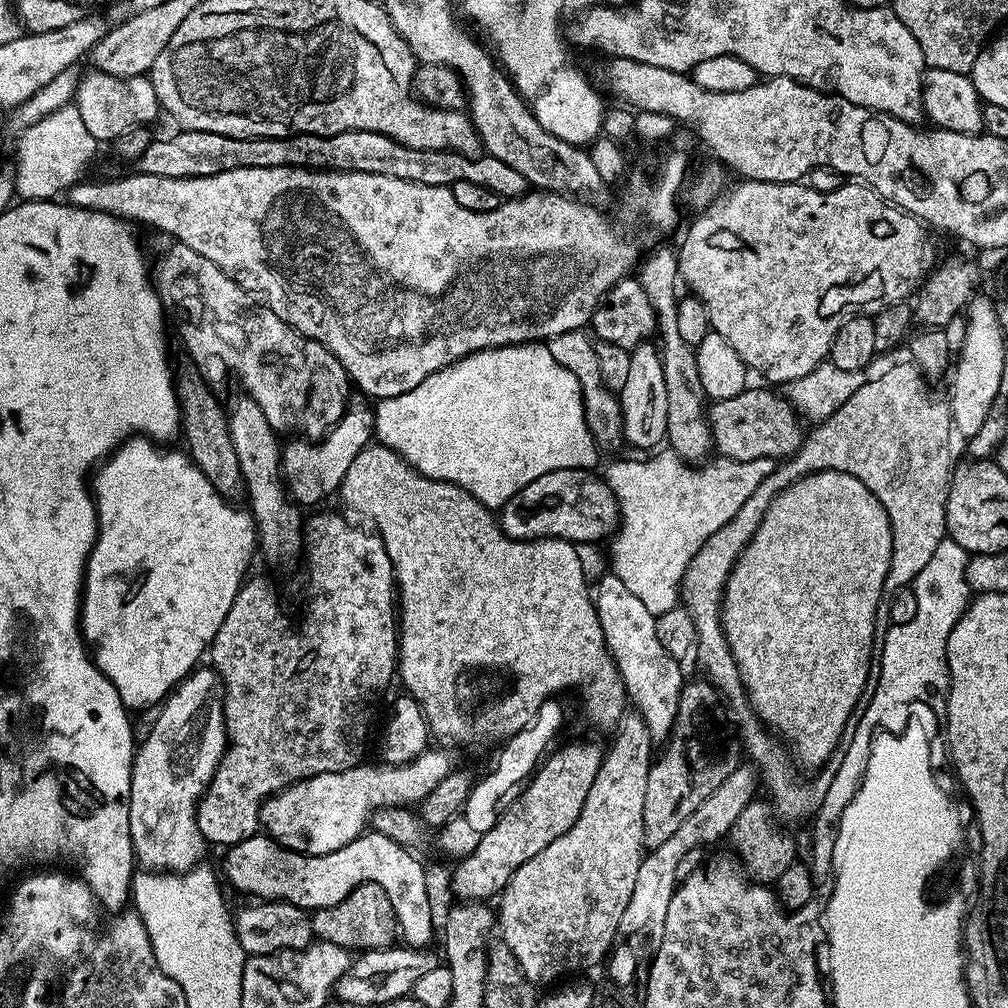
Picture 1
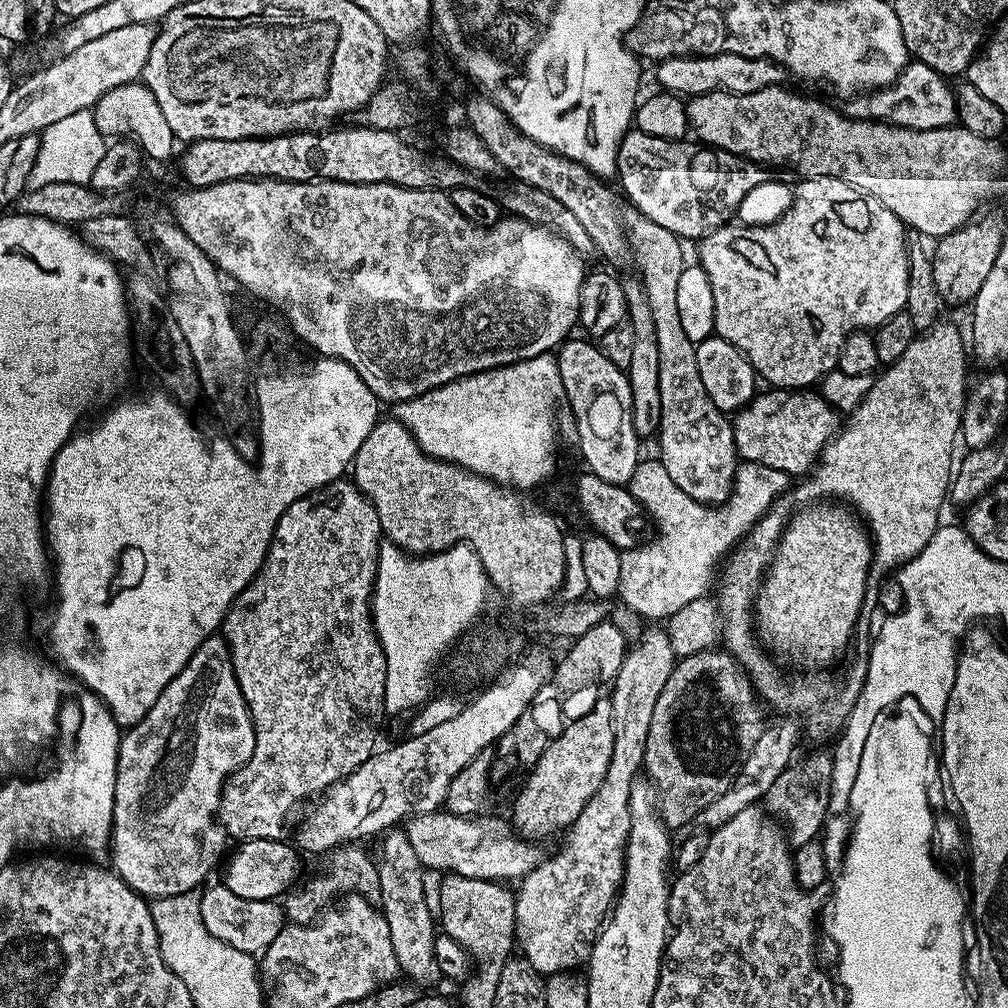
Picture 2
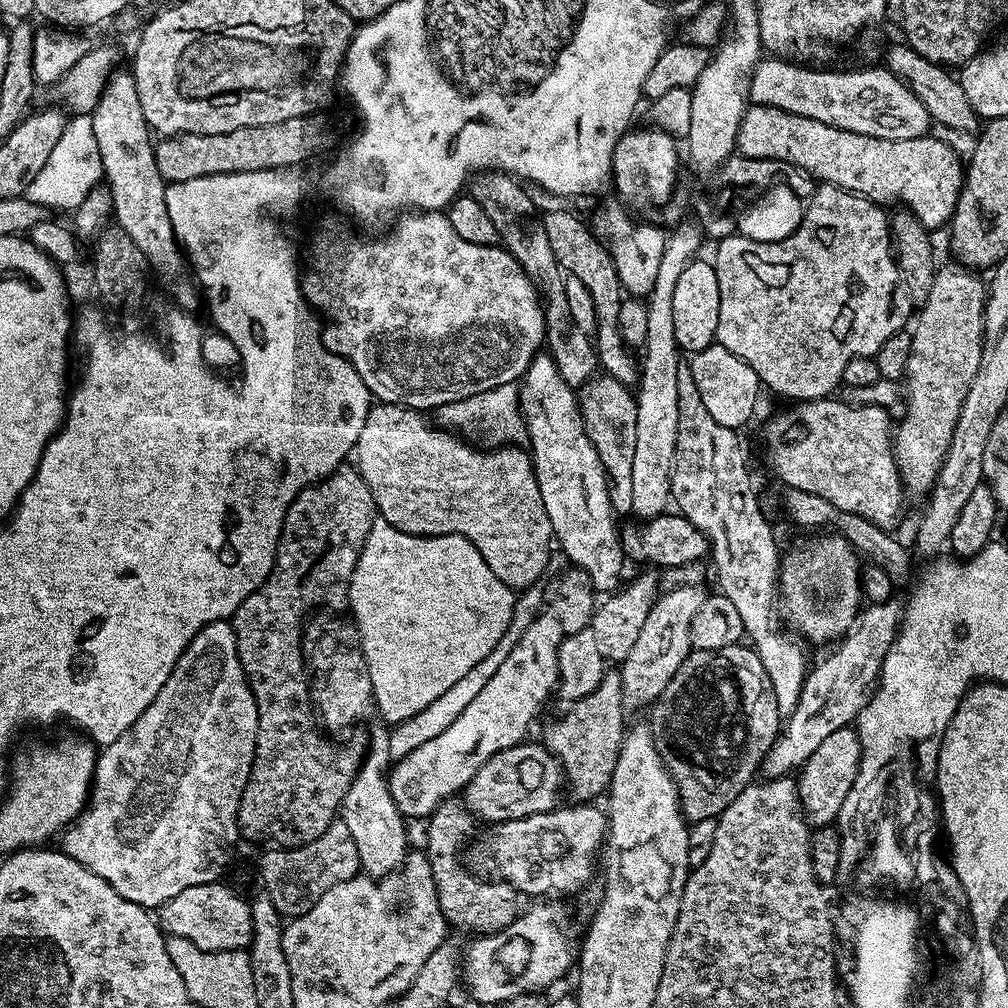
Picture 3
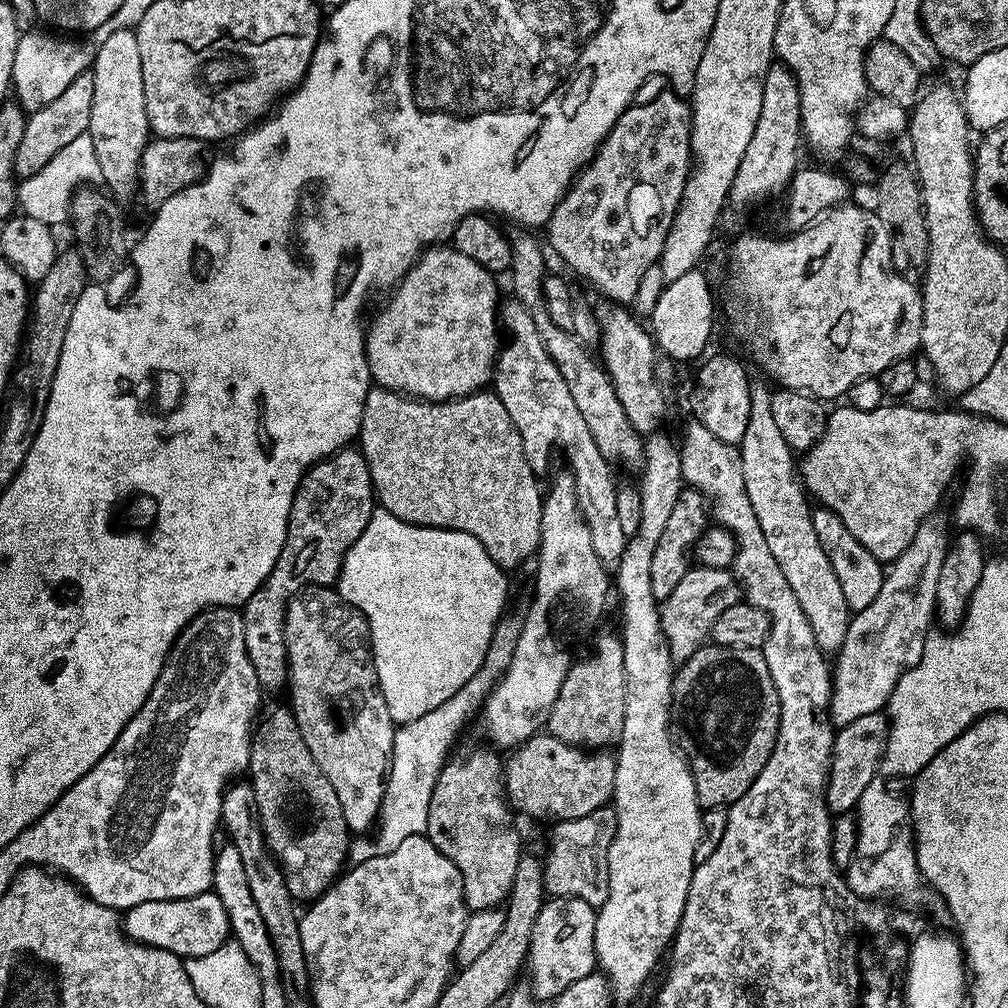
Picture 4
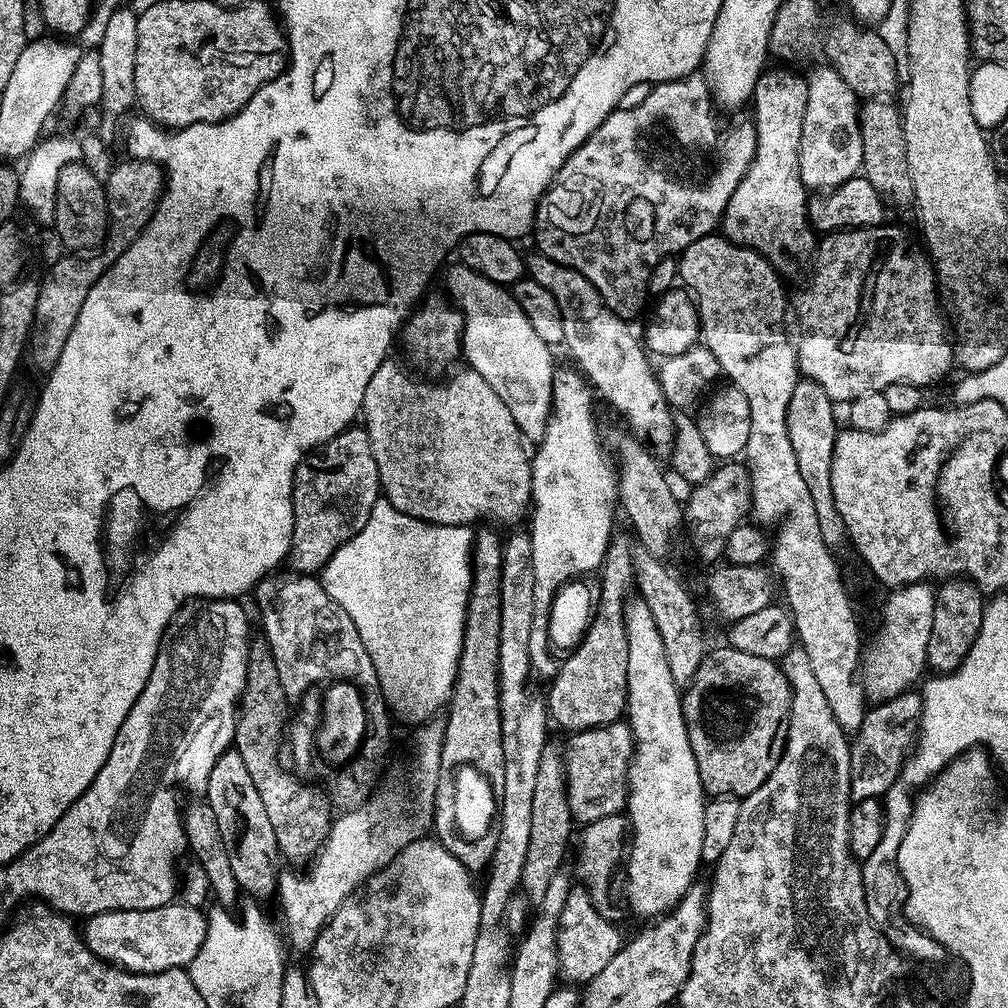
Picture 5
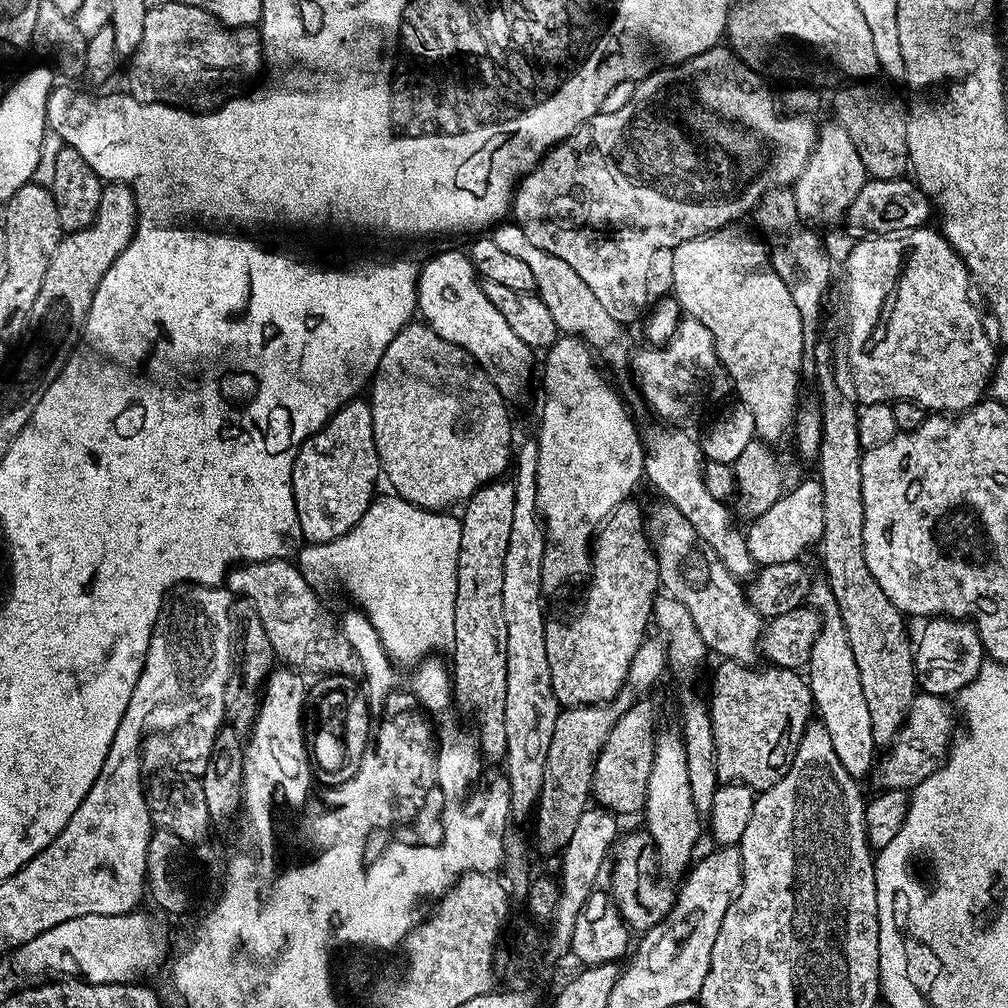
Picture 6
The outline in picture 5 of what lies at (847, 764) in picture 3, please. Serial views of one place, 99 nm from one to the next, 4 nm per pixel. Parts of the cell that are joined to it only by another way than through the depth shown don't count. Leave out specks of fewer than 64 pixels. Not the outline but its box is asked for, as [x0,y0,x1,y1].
[850,690,923,801]

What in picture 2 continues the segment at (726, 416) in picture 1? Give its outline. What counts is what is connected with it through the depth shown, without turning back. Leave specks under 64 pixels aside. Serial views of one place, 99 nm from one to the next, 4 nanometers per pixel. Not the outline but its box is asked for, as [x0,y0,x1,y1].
[731,387,841,478]

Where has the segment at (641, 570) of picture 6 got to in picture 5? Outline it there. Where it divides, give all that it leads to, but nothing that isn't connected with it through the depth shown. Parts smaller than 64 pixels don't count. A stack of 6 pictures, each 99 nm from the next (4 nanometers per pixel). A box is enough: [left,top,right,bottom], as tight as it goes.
[546,534,634,734]

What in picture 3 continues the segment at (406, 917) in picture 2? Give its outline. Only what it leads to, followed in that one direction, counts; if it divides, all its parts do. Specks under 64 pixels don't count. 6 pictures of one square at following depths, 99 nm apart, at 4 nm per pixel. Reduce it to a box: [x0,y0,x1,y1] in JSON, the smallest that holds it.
[338,727,410,878]

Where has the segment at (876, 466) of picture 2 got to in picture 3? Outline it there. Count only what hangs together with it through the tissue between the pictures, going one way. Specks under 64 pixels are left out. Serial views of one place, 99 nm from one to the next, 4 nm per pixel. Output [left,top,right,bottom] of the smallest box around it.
[894,263,986,497]

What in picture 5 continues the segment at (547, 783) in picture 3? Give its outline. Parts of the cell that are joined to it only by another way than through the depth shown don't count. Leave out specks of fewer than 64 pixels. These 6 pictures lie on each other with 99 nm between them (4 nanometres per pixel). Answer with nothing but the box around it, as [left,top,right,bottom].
[564,719,634,825]

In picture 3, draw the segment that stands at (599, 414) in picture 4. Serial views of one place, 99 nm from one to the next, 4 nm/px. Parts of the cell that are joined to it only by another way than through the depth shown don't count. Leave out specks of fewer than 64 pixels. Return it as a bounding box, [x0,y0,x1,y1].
[468,170,598,386]

